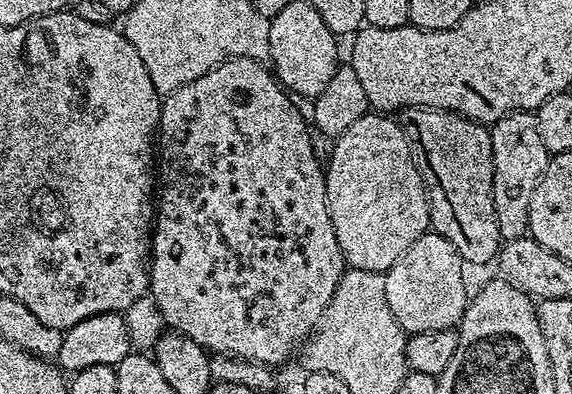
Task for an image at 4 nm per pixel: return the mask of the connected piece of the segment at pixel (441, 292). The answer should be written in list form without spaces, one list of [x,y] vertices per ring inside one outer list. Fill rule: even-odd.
[[[426,233],[391,265],[391,269],[384,272],[386,279],[387,303],[391,313],[394,314],[395,321],[399,323],[406,333],[416,333],[419,331],[438,331],[439,329],[453,329],[460,324],[462,315],[465,314],[467,306],[467,294],[465,295],[465,275],[461,272],[463,260],[461,255],[442,235],[436,233]]]

